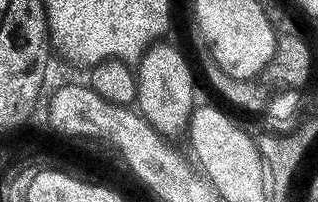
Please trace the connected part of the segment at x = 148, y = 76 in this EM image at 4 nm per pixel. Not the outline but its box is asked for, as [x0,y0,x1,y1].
[137,43,197,139]

